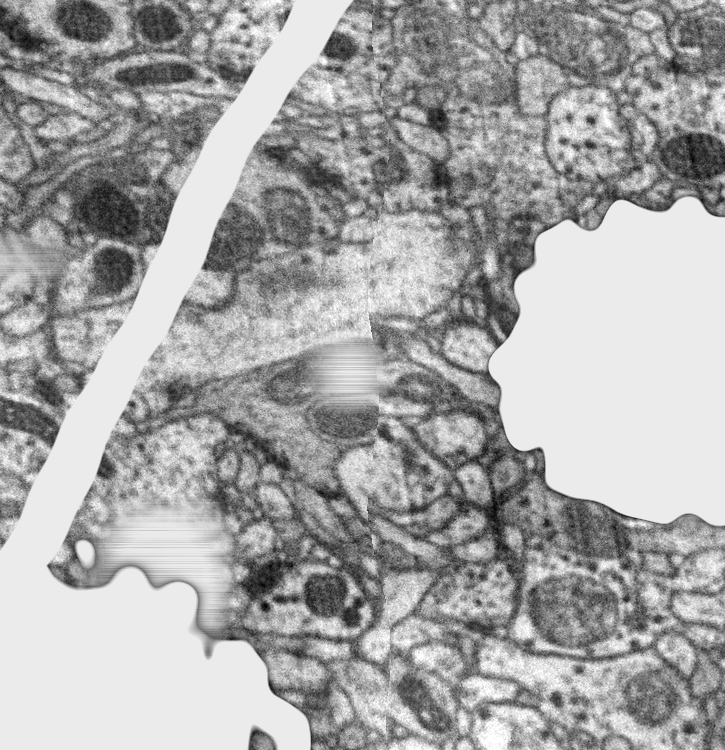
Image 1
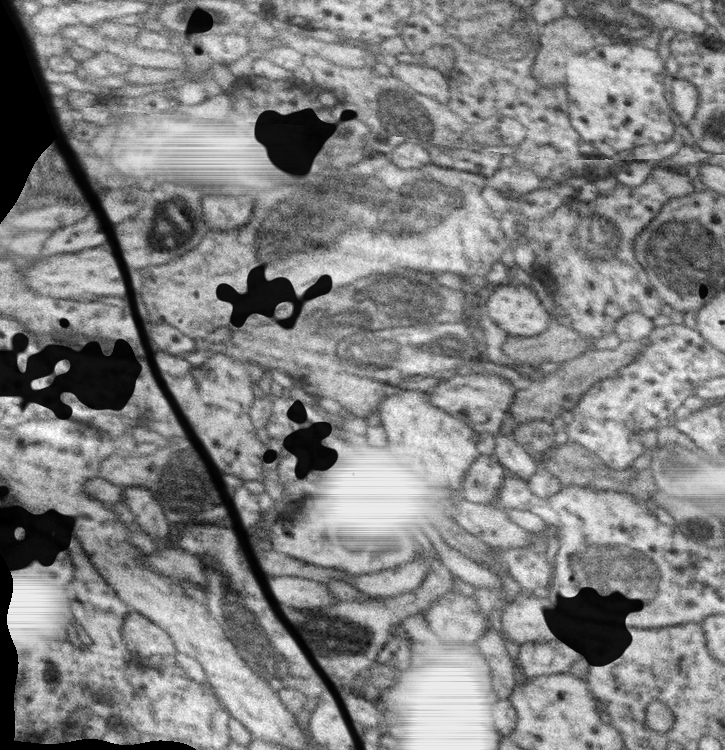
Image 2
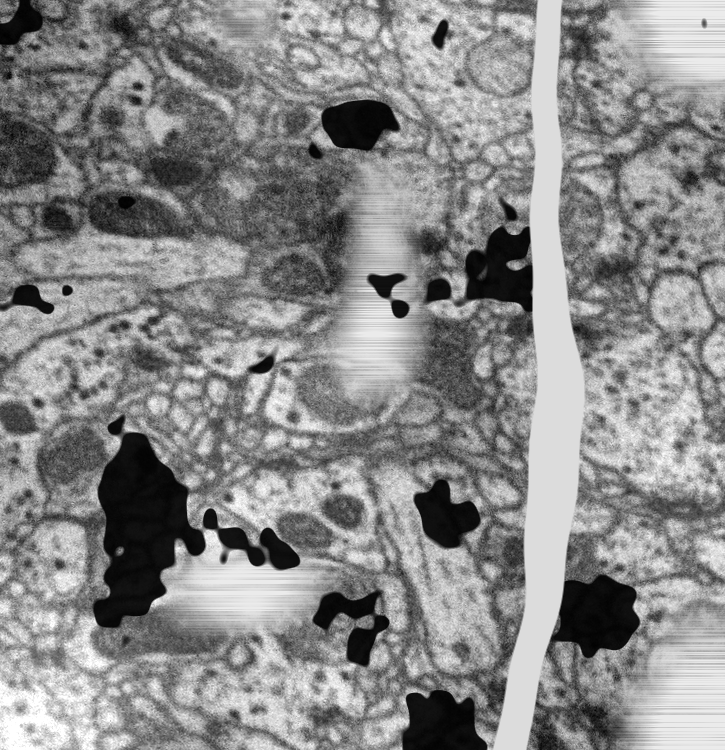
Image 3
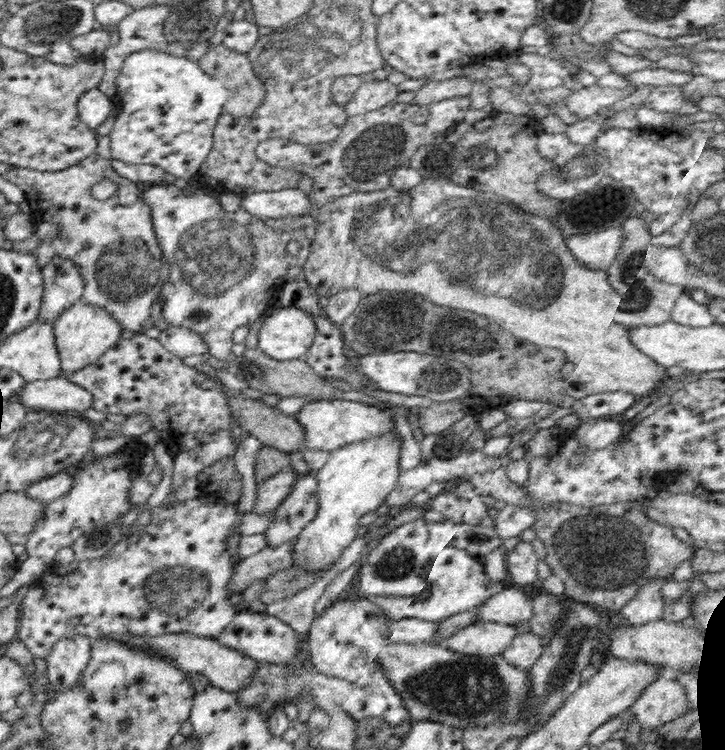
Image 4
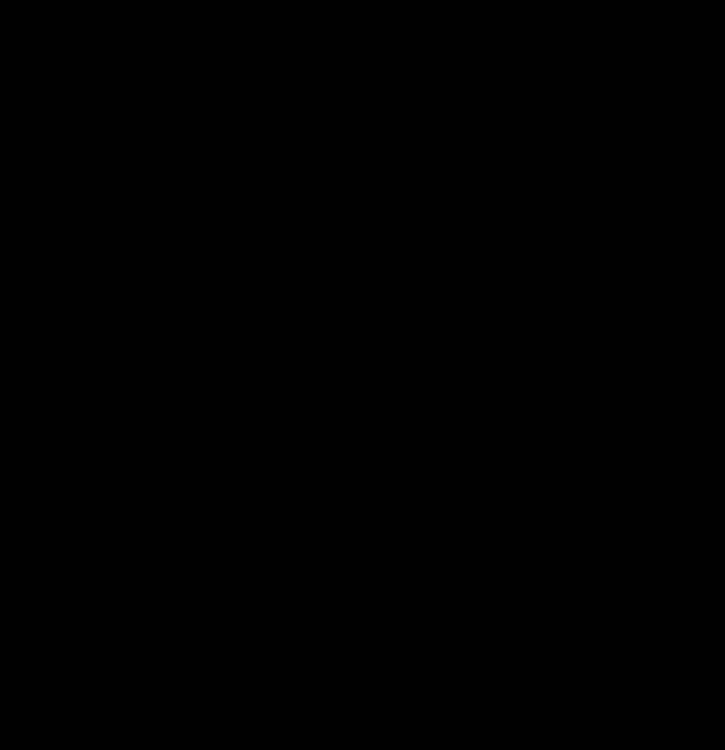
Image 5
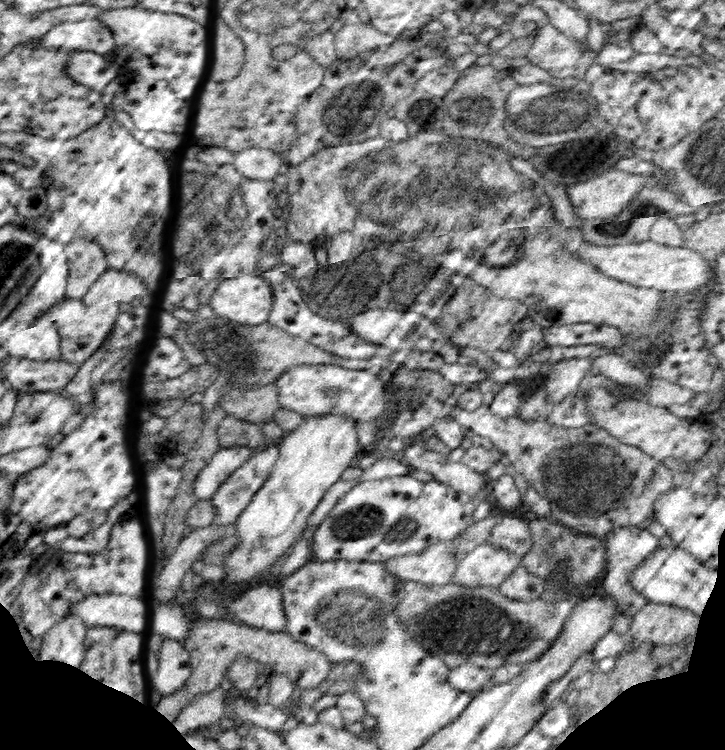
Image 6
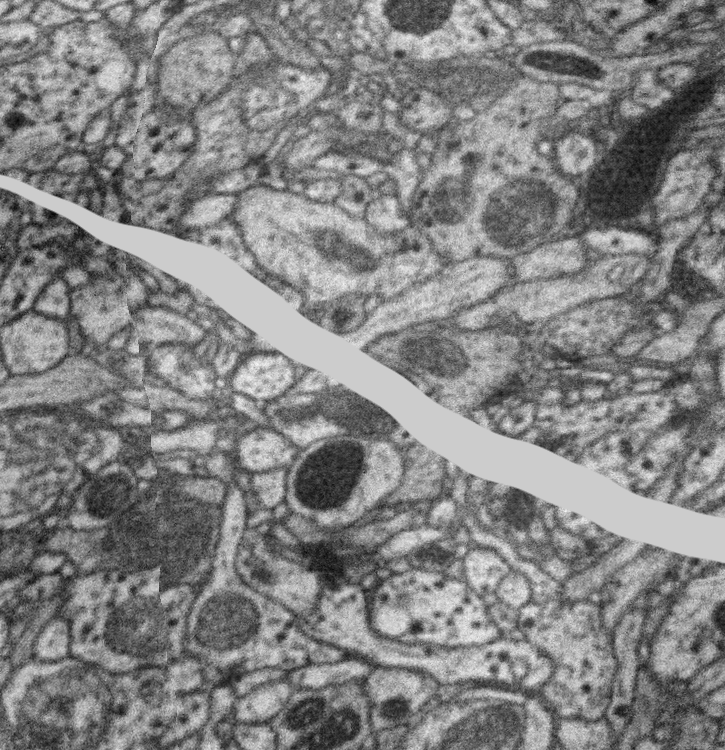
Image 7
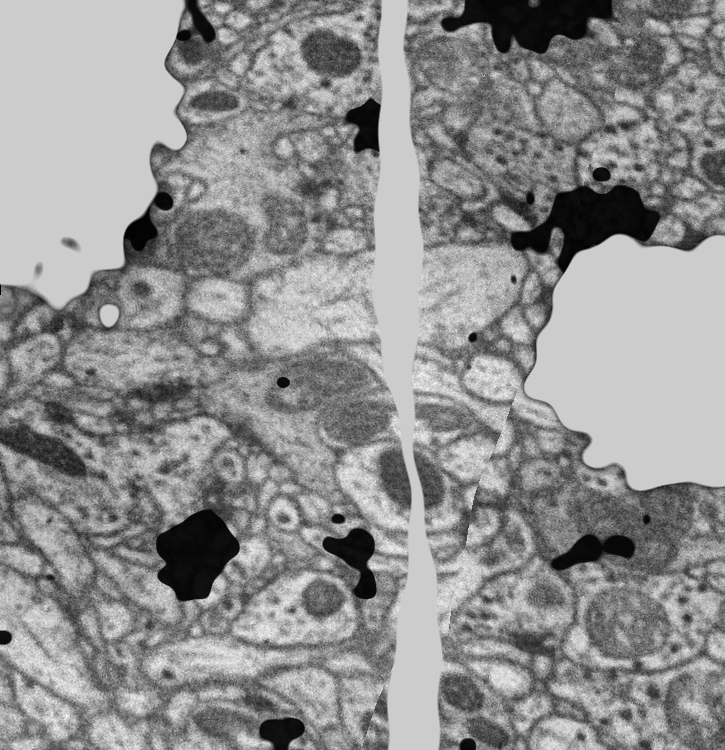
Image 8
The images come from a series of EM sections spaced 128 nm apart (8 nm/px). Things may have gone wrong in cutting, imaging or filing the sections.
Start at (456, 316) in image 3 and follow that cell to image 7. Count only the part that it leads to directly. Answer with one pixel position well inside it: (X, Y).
(261, 376)

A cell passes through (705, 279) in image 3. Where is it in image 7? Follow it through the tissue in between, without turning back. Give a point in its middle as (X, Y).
(54, 302)

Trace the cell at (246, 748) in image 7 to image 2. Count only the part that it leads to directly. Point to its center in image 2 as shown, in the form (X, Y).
(538, 659)

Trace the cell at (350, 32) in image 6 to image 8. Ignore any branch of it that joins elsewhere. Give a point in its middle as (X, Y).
(448, 173)

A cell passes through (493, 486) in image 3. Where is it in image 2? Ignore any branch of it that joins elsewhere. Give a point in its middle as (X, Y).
(517, 461)

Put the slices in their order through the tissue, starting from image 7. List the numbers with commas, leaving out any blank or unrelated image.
7, 8, 1, 2, 4, 6, 3

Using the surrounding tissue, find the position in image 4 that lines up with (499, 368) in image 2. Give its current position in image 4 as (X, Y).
(300, 389)

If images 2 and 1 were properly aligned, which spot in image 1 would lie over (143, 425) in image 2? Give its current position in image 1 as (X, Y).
(85, 513)

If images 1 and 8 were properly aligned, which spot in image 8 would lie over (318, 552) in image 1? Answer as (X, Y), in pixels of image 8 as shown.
(316, 560)

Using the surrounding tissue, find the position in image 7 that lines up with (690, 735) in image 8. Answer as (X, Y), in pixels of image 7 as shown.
(82, 740)

